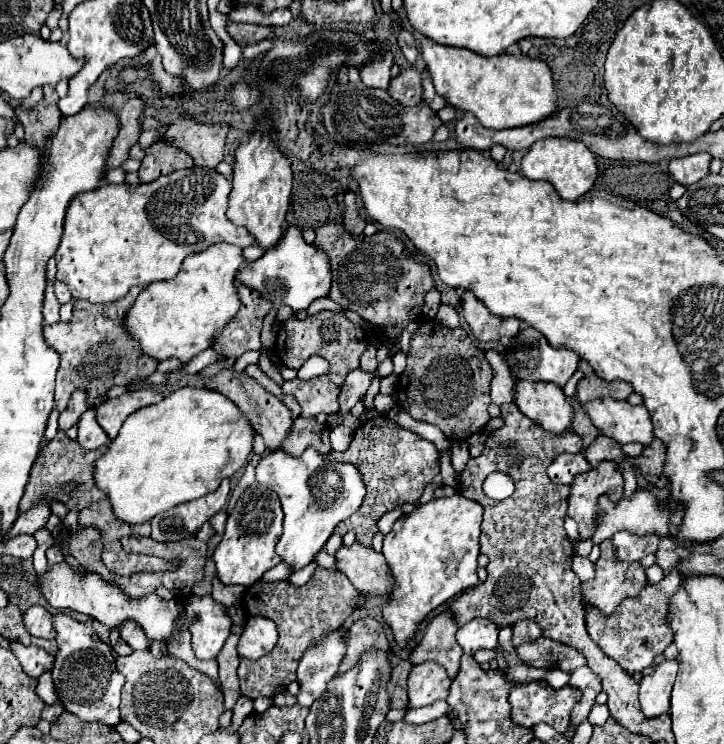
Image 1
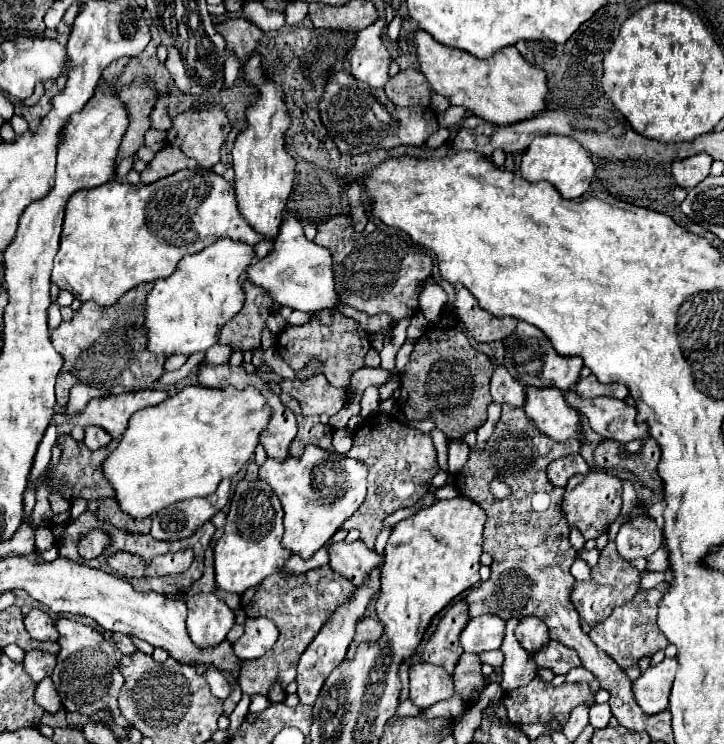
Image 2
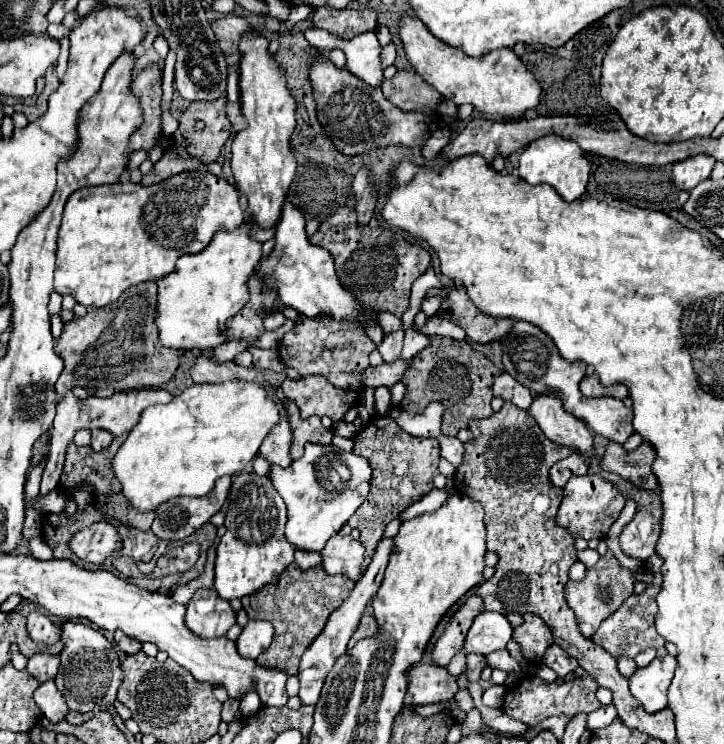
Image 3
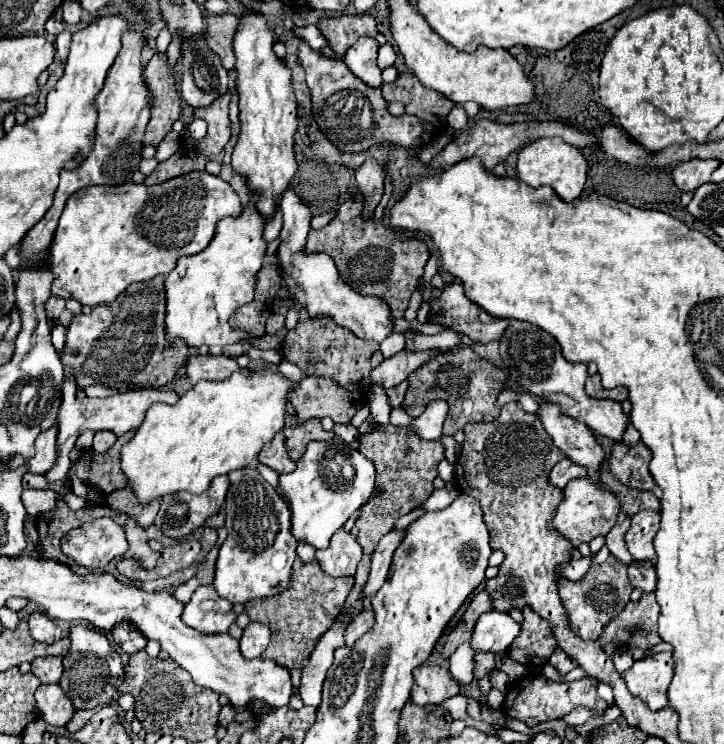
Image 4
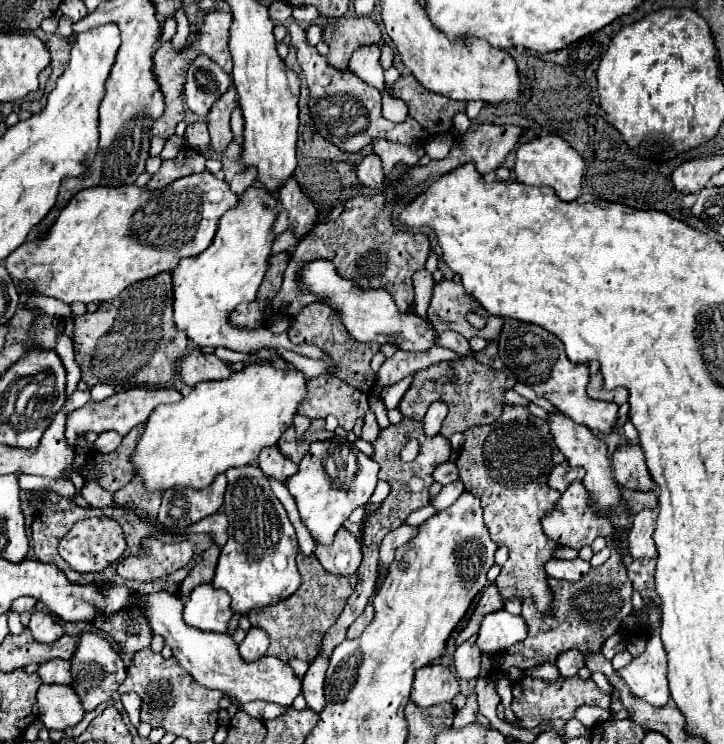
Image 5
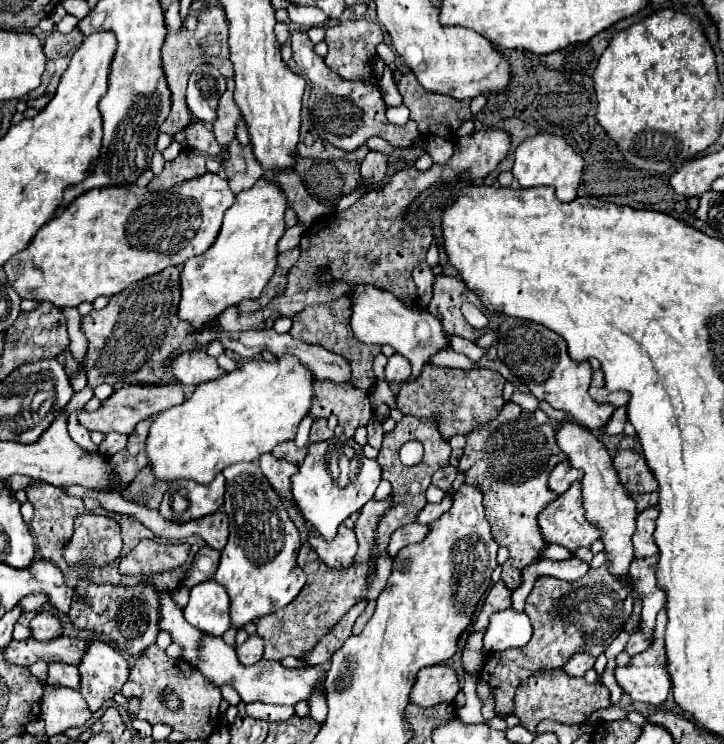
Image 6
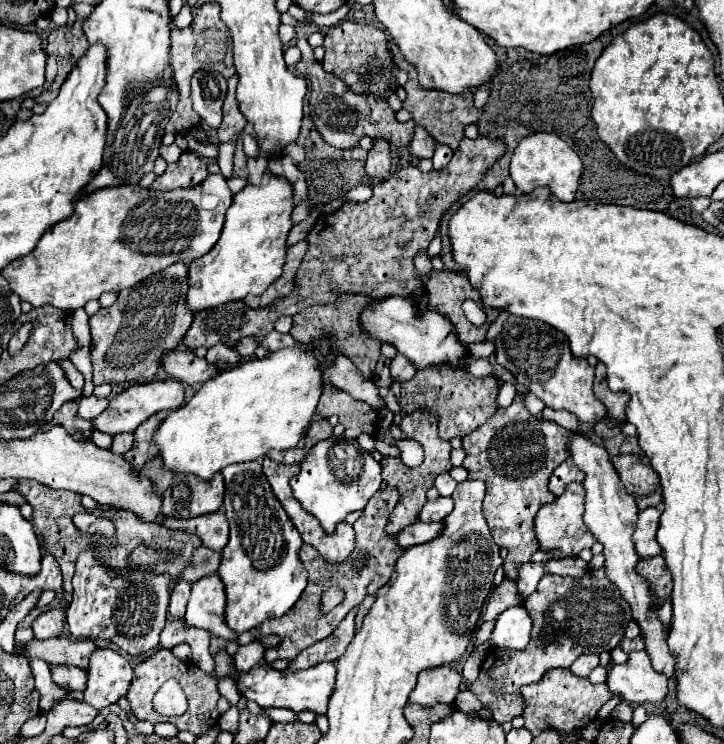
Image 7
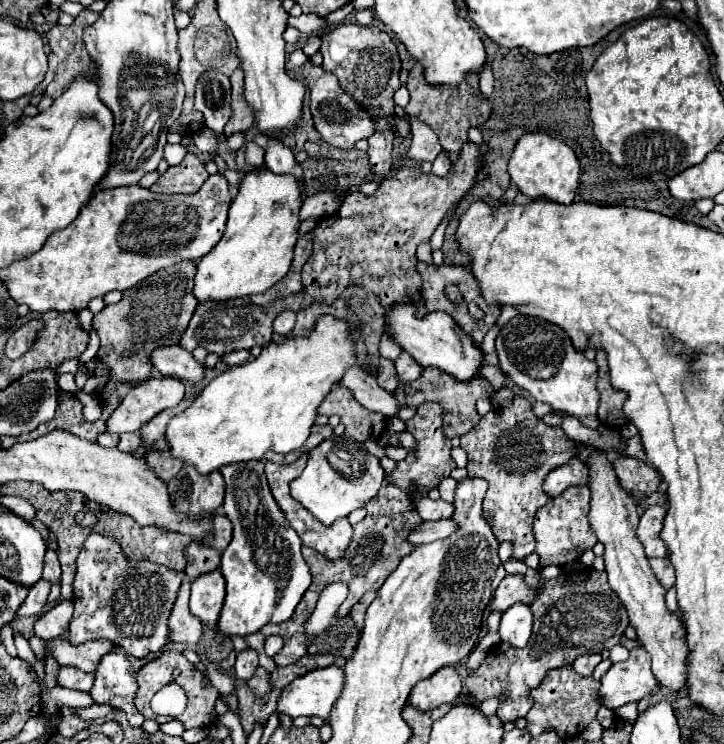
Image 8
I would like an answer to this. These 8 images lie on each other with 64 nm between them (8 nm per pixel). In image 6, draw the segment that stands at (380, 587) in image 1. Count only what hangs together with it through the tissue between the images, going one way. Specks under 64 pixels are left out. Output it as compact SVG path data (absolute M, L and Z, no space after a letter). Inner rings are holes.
M344 524L338 528L338 534L332 542L322 540L320 536L316 536L316 532L312 532L310 528L310 536L308 536L312 548L316 550L316 554L320 556L320 560L328 566L328 568L350 568L354 564L356 558L356 534L354 530L346 528Z

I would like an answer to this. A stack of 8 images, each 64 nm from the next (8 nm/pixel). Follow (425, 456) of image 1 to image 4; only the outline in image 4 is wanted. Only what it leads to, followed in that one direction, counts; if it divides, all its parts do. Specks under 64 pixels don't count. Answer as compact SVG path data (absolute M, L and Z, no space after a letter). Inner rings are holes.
M376 424L372 432L362 434L358 442L360 442L358 452L364 454L368 460L372 460L376 466L376 488L382 488L382 496L380 494L370 496L370 500L360 508L362 510L360 518L354 522L354 526L358 528L358 542L364 548L364 558L358 564L358 572L354 576L356 584L352 594L346 600L348 604L354 604L356 596L360 596L360 584L364 584L364 580L368 578L372 552L376 550L378 540L394 528L396 518L400 518L402 514L408 514L432 494L434 490L432 480L438 476L436 468L444 458L444 448L438 440L430 440L430 442L422 440L416 434L392 424L386 424L386 426Z

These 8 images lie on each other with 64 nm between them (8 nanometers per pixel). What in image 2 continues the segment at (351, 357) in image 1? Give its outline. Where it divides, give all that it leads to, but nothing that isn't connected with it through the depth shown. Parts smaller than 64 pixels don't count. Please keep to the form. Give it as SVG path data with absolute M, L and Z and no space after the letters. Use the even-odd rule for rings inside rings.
M322 310L314 314L312 320L308 320L306 324L288 326L280 330L276 336L276 352L294 372L304 368L304 364L308 364L312 358L320 358L324 362L322 374L336 388L346 388L350 384L350 374L364 366L364 356L368 348L370 348L368 332L362 330L356 320L332 310Z

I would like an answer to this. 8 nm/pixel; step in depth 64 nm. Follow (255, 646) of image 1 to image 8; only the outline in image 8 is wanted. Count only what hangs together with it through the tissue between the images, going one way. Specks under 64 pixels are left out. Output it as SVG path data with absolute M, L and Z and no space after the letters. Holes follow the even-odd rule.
M246 648L242 652L238 652L234 670L236 670L236 678L240 680L248 680L248 676L252 676L252 672L258 668L258 652L254 648Z

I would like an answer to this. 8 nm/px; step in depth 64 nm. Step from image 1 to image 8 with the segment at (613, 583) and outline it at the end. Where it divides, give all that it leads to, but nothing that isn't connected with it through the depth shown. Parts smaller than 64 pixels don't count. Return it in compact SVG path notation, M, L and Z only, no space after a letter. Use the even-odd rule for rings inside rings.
M586 568L582 572L568 572L562 576L564 578L542 582L538 596L530 604L534 614L534 630L528 646L524 650L492 646L480 668L466 676L468 692L478 700L498 698L510 692L510 696L500 702L496 712L502 722L514 722L528 714L532 708L532 698L528 692L542 682L548 670L568 666L582 654L600 654L602 650L614 648L620 644L620 638L630 624L624 604L606 580L606 572Z

